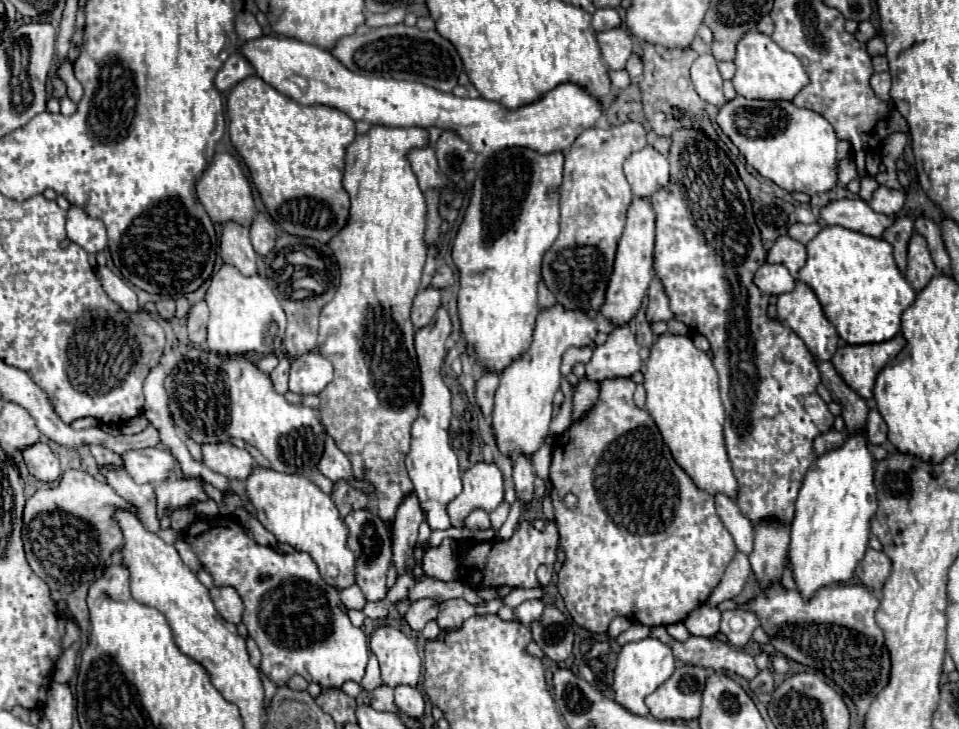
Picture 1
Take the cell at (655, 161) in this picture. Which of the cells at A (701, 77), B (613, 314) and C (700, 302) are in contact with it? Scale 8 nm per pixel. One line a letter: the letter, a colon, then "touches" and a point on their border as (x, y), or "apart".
A: apart
B: touches (642, 197)
C: touches (668, 180)

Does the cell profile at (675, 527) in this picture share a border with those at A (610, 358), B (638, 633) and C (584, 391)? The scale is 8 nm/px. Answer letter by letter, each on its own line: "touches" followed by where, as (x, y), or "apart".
A: touches (615, 377)
B: touches (641, 624)
C: touches (591, 407)

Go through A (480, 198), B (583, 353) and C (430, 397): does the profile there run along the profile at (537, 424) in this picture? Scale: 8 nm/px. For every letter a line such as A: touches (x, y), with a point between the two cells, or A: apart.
A: touches (527, 347)
B: touches (565, 351)
C: apart

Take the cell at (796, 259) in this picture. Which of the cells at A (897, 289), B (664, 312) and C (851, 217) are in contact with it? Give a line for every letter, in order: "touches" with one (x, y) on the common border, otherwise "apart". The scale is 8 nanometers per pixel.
A: touches (805, 260)
B: apart
C: apart

